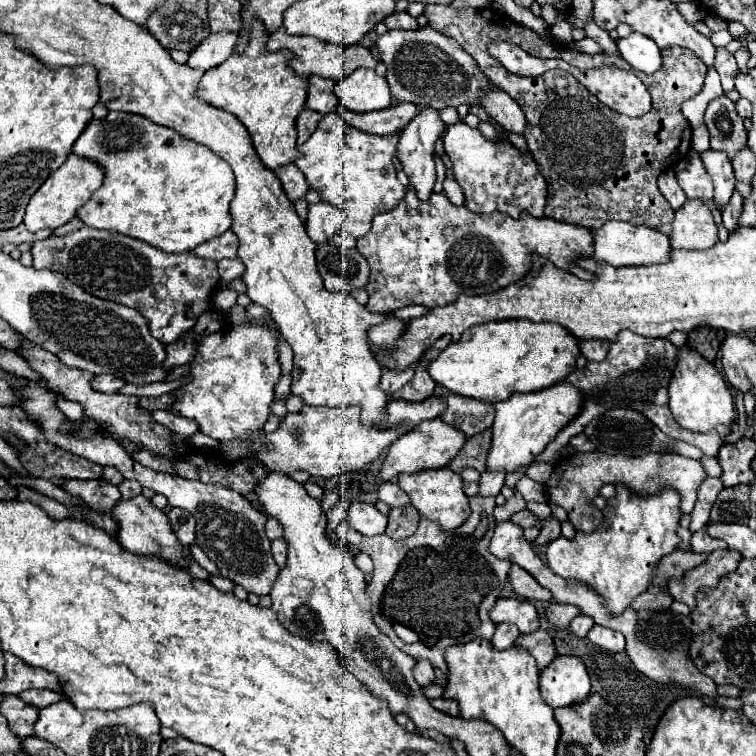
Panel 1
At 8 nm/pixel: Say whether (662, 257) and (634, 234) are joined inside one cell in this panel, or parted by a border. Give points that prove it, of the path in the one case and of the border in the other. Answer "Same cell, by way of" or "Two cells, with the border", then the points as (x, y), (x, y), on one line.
Same cell, by way of (648, 243)

